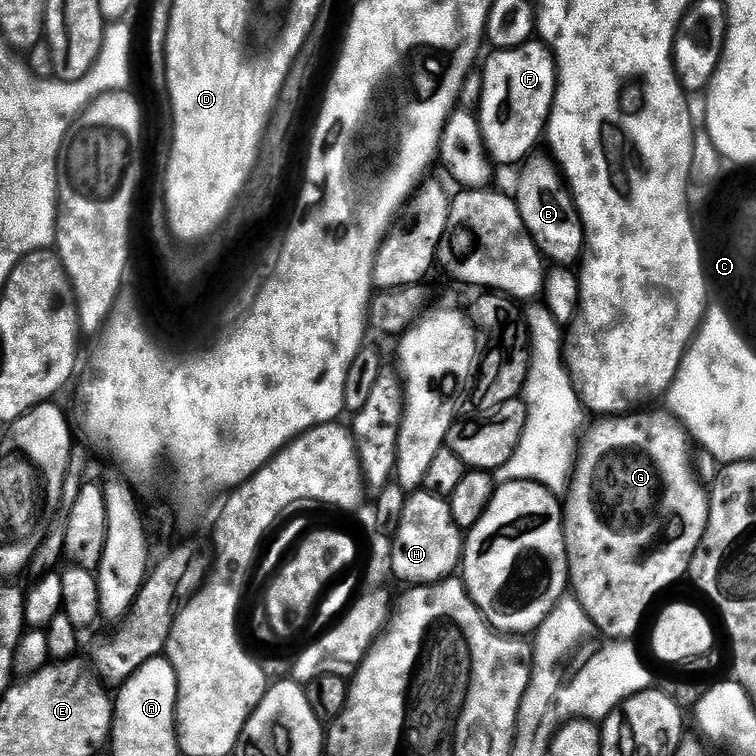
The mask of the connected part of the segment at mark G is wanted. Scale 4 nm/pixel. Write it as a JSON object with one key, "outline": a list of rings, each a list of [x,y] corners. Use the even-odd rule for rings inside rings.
{"outline":[[[636,410],[631,414],[617,414],[614,416],[604,416],[603,418],[597,419],[600,420],[596,425],[593,426],[592,429],[589,430],[588,433],[585,431],[583,433],[582,439],[578,444],[578,455],[575,458],[575,467],[574,474],[570,480],[570,490],[573,490],[572,493],[569,491],[567,493],[568,501],[565,499],[563,501],[562,507],[564,510],[564,541],[566,542],[566,550],[568,551],[568,578],[570,581],[570,592],[574,599],[577,600],[578,603],[582,606],[582,610],[586,613],[589,618],[594,622],[594,626],[600,629],[603,635],[614,639],[614,640],[627,640],[631,641],[633,639],[632,635],[635,634],[636,631],[640,628],[640,623],[644,620],[644,615],[648,612],[648,607],[652,604],[652,599],[655,598],[656,595],[659,594],[663,588],[668,588],[671,584],[676,584],[680,579],[687,577],[689,575],[691,566],[692,566],[692,556],[698,550],[698,546],[702,542],[702,534],[706,534],[706,526],[708,525],[708,493],[709,489],[707,487],[704,488],[700,485],[700,480],[696,477],[696,472],[692,469],[692,448],[693,445],[690,443],[690,437],[688,435],[687,428],[684,427],[683,424],[680,423],[679,420],[676,419],[675,416],[672,415],[671,412],[667,410],[661,410],[661,412],[640,412],[644,410]],[[586,476],[586,490],[584,492],[584,500],[582,500],[582,496],[580,494],[582,490],[582,480],[581,478]]]}

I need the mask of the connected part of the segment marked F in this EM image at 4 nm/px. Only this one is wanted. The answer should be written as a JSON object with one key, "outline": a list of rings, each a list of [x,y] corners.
{"outline":[[[529,42],[517,48],[501,48],[491,53],[493,56],[482,65],[484,89],[478,109],[478,119],[484,149],[497,165],[523,165],[533,155],[536,143],[541,143],[548,127],[548,117],[552,115],[552,103],[556,97],[556,58],[551,48],[543,42]]]}

